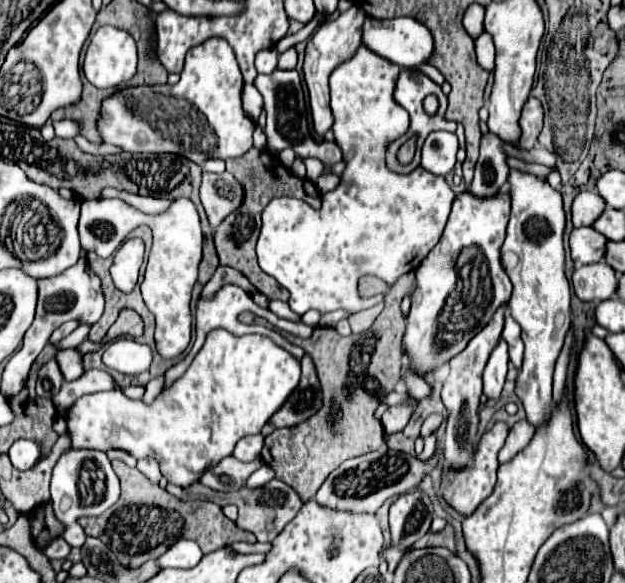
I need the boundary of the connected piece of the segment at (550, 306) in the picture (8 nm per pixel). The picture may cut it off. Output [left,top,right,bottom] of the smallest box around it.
[502,171,570,427]

